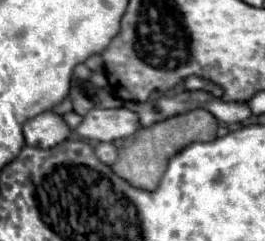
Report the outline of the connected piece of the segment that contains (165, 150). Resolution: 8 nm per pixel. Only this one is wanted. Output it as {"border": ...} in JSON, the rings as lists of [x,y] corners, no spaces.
{"border":[[[193,108],[185,114],[171,116],[149,128],[139,128],[129,140],[115,142],[119,158],[111,168],[115,174],[121,174],[121,178],[125,178],[127,182],[133,182],[133,186],[141,186],[143,190],[155,190],[157,182],[161,180],[161,174],[165,172],[167,160],[191,142],[207,142],[217,138],[217,128],[217,118],[203,108]]]}

